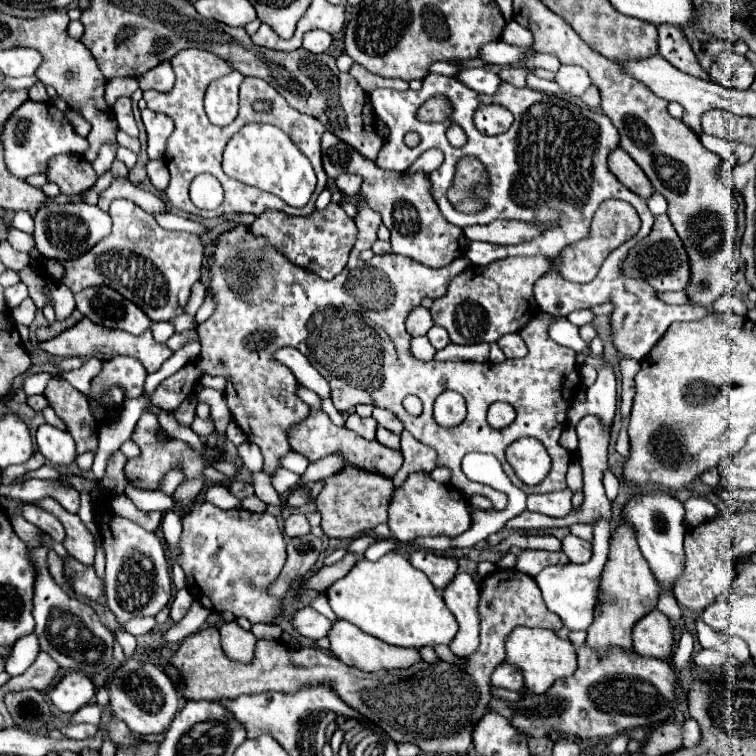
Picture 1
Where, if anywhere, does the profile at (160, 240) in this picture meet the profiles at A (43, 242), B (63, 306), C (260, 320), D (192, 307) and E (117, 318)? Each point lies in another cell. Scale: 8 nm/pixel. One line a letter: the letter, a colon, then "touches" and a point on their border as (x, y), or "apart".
A: touches (89, 248)
B: touches (61, 284)
C: touches (202, 257)
D: touches (190, 293)
E: touches (121, 295)

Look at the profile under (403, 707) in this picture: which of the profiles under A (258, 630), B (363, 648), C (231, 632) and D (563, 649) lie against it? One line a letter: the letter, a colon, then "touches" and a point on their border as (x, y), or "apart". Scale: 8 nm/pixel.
A: touches (269, 639)
B: touches (369, 671)
C: touches (231, 657)
D: touches (526, 626)

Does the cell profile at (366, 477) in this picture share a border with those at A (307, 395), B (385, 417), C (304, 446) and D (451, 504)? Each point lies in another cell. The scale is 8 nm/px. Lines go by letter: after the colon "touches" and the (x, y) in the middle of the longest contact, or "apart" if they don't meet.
A: apart
B: apart
C: touches (370, 470)
D: touches (388, 506)

